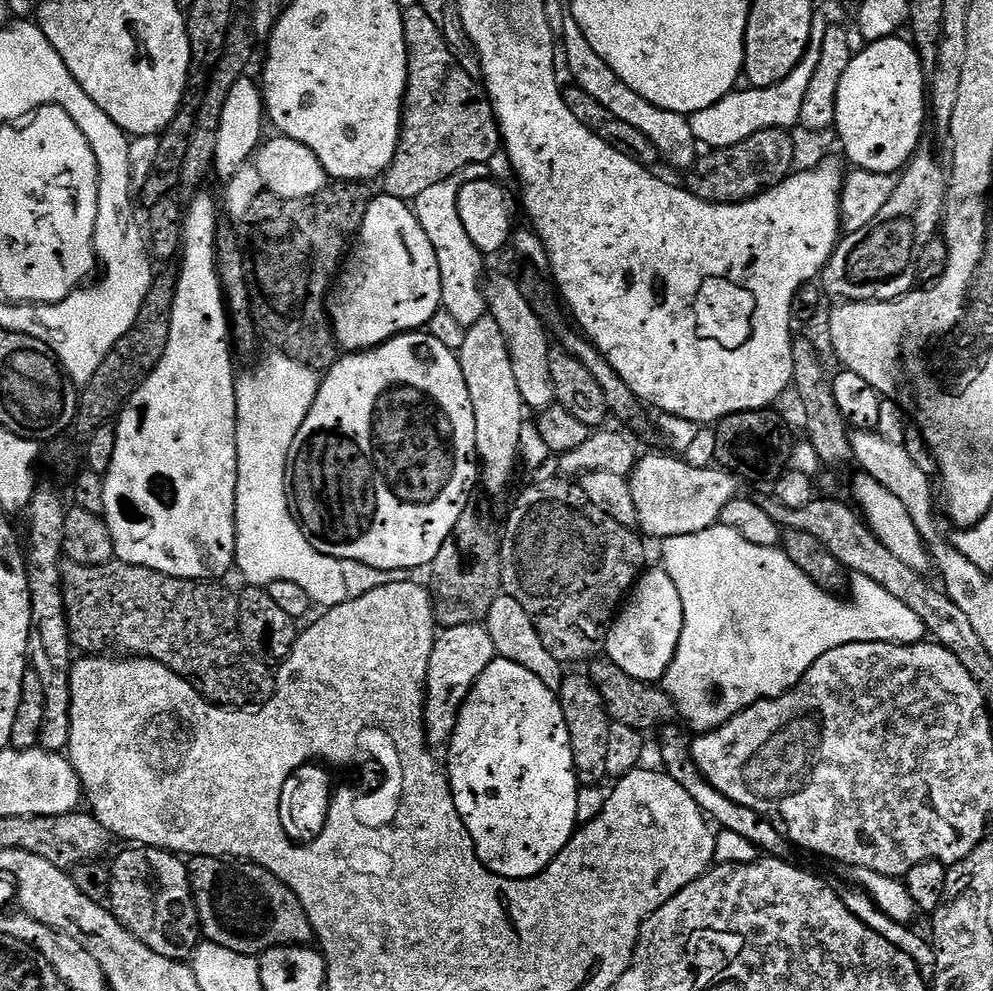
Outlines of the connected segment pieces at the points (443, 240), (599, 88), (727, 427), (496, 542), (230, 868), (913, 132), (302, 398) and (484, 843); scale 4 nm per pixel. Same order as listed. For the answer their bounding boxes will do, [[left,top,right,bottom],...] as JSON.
[[414,175,489,329],[562,18,698,169],[715,410,794,482],[430,510,502,629],[187,856,313,957],[834,35,926,173],[235,354,349,609],[446,658,581,880]]

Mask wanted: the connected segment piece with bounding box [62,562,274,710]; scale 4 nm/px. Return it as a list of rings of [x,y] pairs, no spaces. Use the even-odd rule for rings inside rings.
[[[113,562],[111,564],[100,564],[97,568],[91,568],[85,564],[69,563],[62,572],[62,587],[64,589],[64,615],[68,617],[68,633],[72,639],[73,645],[77,649],[81,648],[84,654],[104,654],[107,648],[117,648],[117,653],[127,654],[132,658],[147,658],[156,660],[159,664],[164,664],[170,670],[174,670],[178,675],[183,676],[195,683],[197,690],[213,704],[227,706],[232,710],[248,710],[253,706],[267,704],[268,699],[274,695],[274,676],[270,671],[269,665],[265,661],[253,656],[245,637],[242,635],[242,629],[238,619],[238,600],[235,595],[231,596],[220,582],[201,582],[198,580],[183,580],[162,574],[158,570],[150,570],[142,566],[133,564],[122,564]]]

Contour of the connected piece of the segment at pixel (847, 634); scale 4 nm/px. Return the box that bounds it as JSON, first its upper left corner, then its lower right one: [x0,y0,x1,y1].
[662,526,900,733]

